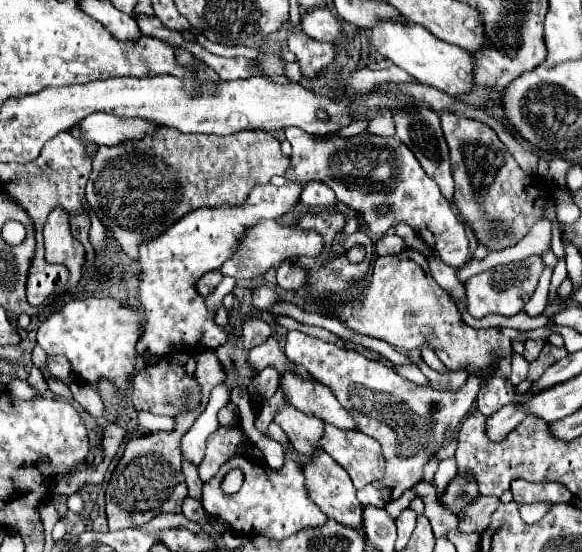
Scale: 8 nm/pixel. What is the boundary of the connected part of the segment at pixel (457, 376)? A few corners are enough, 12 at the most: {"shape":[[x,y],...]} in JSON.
{"shape":[[419,363],[423,375],[433,389],[459,389],[467,381],[467,371],[439,373]]}

